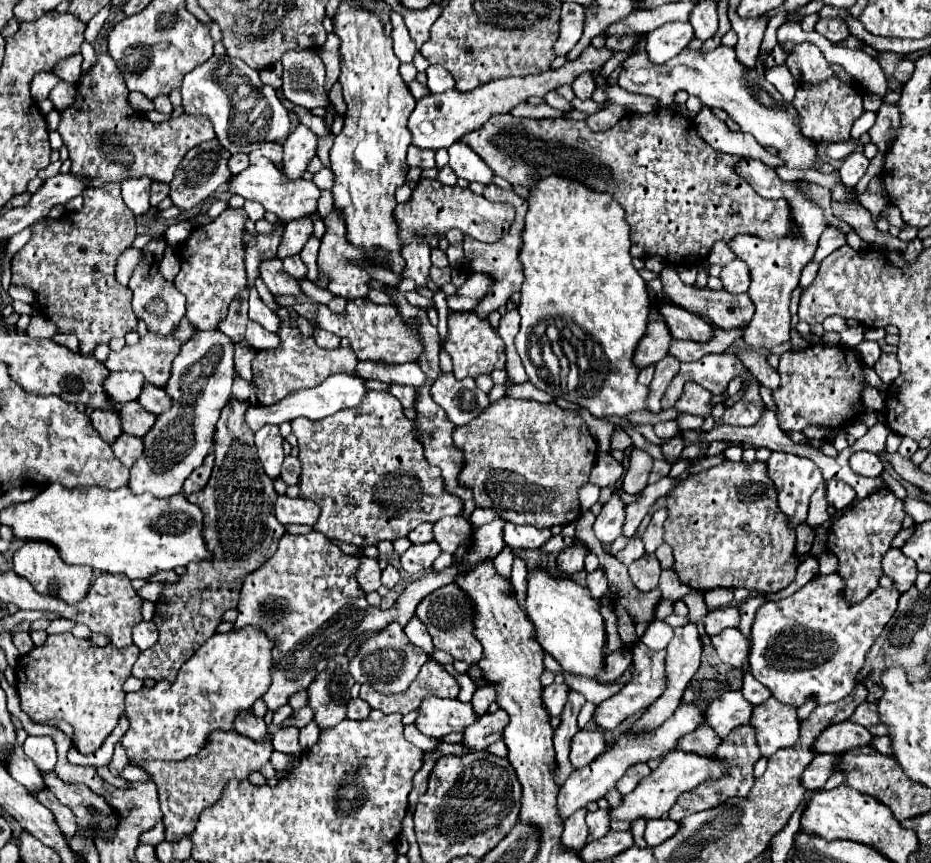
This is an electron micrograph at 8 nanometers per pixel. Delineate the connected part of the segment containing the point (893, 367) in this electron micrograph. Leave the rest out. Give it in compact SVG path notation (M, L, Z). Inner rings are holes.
M882 353L880 359L878 359L876 365L874 365L874 371L878 373L878 377L880 377L886 385L890 385L890 383L898 377L898 373L900 373L896 355L894 355L894 353Z

